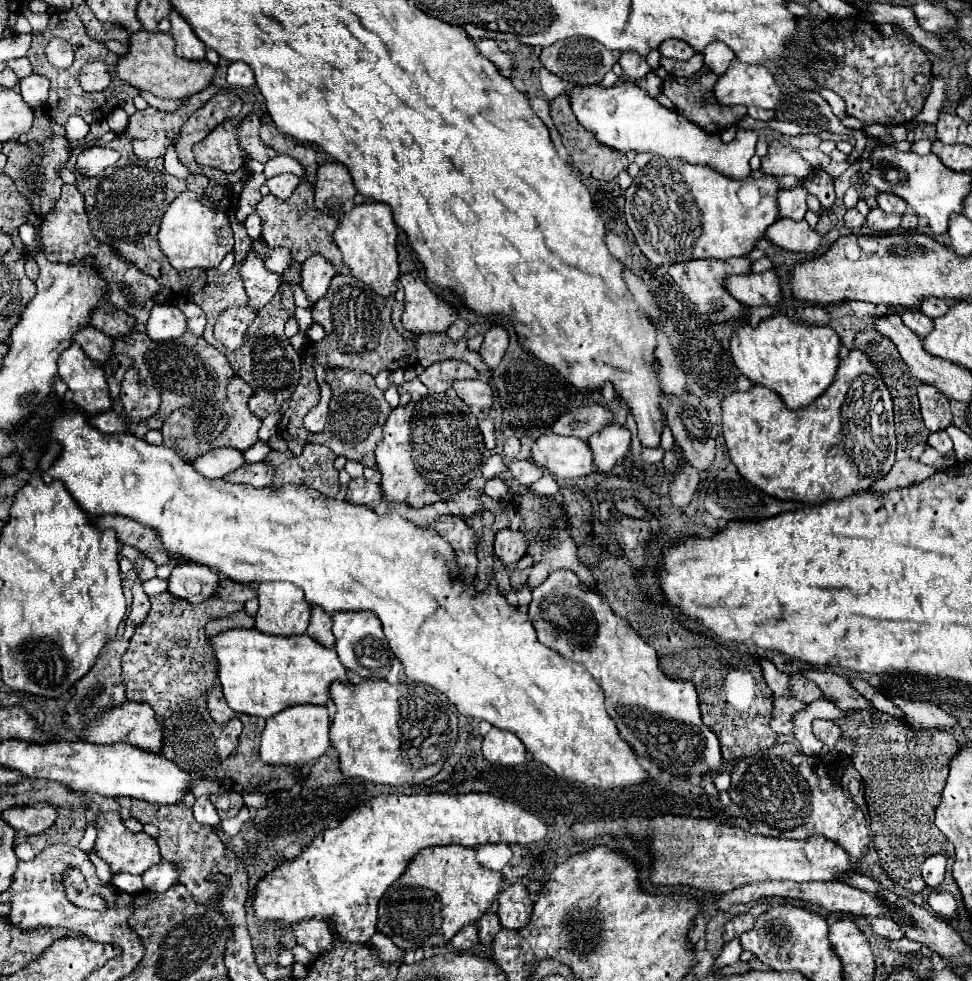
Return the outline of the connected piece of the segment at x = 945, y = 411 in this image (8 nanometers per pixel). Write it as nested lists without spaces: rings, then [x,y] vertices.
[[[920,384],[918,386],[918,398],[922,406],[922,418],[930,432],[944,430],[952,422],[952,412],[948,398],[934,386]]]

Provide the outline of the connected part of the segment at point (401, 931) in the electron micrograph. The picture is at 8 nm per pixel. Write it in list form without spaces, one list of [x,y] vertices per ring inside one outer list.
[[[462,846],[424,848],[382,896],[378,932],[392,938],[400,950],[416,950],[446,944],[464,926],[480,920],[504,886],[504,876],[480,866],[474,856],[472,848]]]

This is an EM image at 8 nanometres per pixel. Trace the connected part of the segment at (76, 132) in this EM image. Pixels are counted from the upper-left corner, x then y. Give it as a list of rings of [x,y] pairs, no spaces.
[[[70,116],[66,122],[68,140],[82,140],[88,134],[88,124],[80,116]]]

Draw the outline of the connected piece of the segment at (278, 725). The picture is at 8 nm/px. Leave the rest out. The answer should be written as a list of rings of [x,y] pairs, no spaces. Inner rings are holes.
[[[312,704],[290,706],[284,712],[266,720],[266,728],[262,732],[260,756],[266,764],[292,764],[292,766],[308,764],[310,760],[320,758],[330,748],[328,732],[330,732],[330,716],[326,706],[312,706]]]

